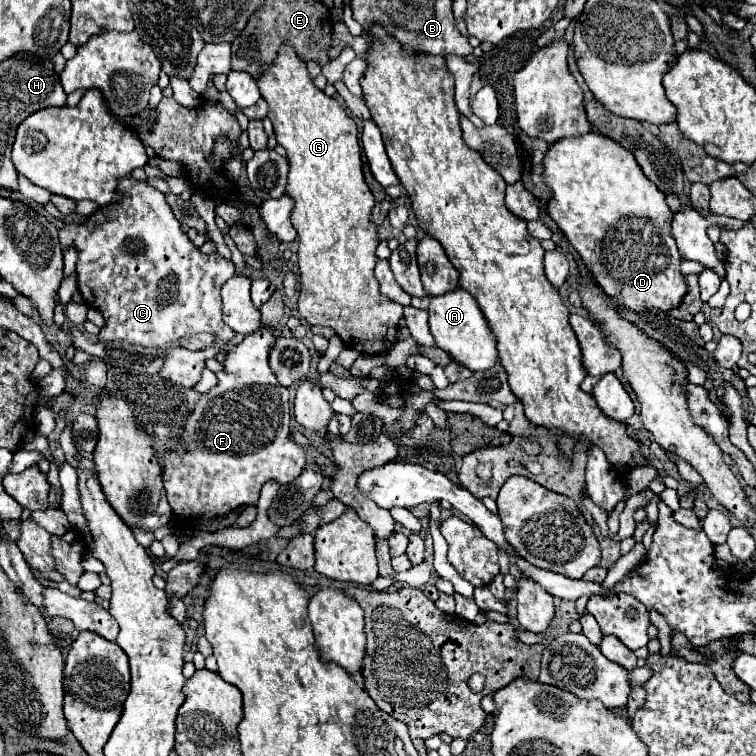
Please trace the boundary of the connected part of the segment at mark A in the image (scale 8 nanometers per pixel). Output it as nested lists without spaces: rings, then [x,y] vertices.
[[[458,287],[454,291],[448,291],[446,295],[430,297],[428,313],[430,313],[430,333],[434,335],[436,345],[444,349],[454,361],[458,361],[460,365],[472,371],[480,371],[496,365],[498,361],[496,337],[488,327],[478,303],[468,291]]]

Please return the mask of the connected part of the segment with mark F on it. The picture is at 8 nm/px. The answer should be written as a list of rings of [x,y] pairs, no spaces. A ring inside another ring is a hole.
[[[260,327],[258,331],[254,331],[252,335],[246,335],[244,341],[238,345],[238,347],[232,347],[228,353],[226,353],[226,359],[222,361],[224,365],[224,373],[226,375],[220,375],[220,371],[216,373],[218,377],[218,383],[208,391],[208,393],[202,393],[200,399],[196,401],[194,409],[188,413],[184,425],[182,425],[182,433],[178,435],[180,439],[180,447],[172,447],[168,451],[164,451],[162,455],[162,479],[164,479],[164,489],[168,493],[168,503],[172,507],[172,525],[174,527],[186,527],[190,525],[194,519],[198,517],[222,517],[222,515],[228,515],[230,511],[238,509],[238,507],[246,507],[246,505],[256,505],[258,503],[258,497],[260,497],[260,489],[266,481],[276,481],[280,485],[284,483],[292,483],[300,473],[302,473],[302,467],[306,463],[306,457],[304,457],[304,449],[290,441],[290,403],[288,403],[288,389],[286,387],[280,387],[280,383],[276,383],[276,377],[272,375],[270,367],[268,367],[268,351],[272,349],[272,343],[276,341],[276,331],[274,329],[266,329],[266,327]]]

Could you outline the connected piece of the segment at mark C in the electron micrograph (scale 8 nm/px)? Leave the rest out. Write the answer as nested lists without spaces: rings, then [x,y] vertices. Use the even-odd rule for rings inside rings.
[[[124,177],[124,179],[118,183],[118,193],[122,195],[120,201],[116,201],[116,203],[112,203],[112,205],[106,205],[104,209],[98,207],[90,217],[86,217],[86,221],[82,221],[82,223],[64,223],[64,227],[60,229],[60,245],[62,245],[62,249],[64,249],[64,251],[66,251],[66,249],[76,249],[76,251],[78,251],[78,261],[76,261],[78,291],[80,291],[84,303],[86,303],[88,307],[98,309],[98,311],[102,313],[102,317],[106,319],[106,327],[100,329],[100,335],[98,335],[98,339],[104,341],[104,343],[106,343],[106,341],[124,339],[124,341],[128,341],[128,343],[136,343],[136,345],[144,345],[144,347],[162,347],[162,345],[168,345],[168,343],[174,345],[174,343],[176,343],[180,337],[184,337],[184,335],[192,335],[192,333],[214,333],[214,335],[216,335],[216,343],[210,345],[210,347],[206,347],[206,349],[202,349],[202,351],[188,351],[188,349],[182,349],[182,347],[172,347],[172,351],[170,351],[170,355],[168,355],[168,359],[166,359],[166,363],[164,363],[164,367],[162,367],[162,371],[160,371],[160,375],[162,375],[164,379],[168,379],[168,381],[172,381],[172,383],[176,383],[176,385],[194,387],[194,385],[198,383],[198,379],[200,379],[200,373],[202,373],[202,369],[204,369],[206,357],[216,357],[218,349],[222,349],[222,347],[234,337],[234,331],[222,321],[222,303],[220,303],[220,287],[222,287],[224,281],[228,281],[228,279],[234,275],[234,263],[228,261],[228,259],[224,259],[220,253],[204,255],[198,247],[194,247],[192,241],[188,239],[188,235],[182,231],[180,223],[176,223],[176,217],[172,215],[168,203],[166,203],[166,199],[164,199],[164,195],[162,195],[158,189],[154,189],[152,185],[148,185],[148,181],[138,181],[138,179],[134,179],[134,177]]]

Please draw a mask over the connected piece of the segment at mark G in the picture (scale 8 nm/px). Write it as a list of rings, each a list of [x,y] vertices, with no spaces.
[[[282,45],[276,59],[262,69],[256,81],[262,97],[268,103],[268,119],[274,125],[276,141],[286,149],[290,161],[286,195],[294,199],[290,221],[296,227],[300,241],[298,313],[306,319],[308,325],[332,327],[346,347],[362,355],[378,355],[396,343],[396,327],[402,319],[404,307],[384,297],[374,277],[374,253],[378,247],[376,227],[370,223],[374,195],[370,193],[362,175],[362,155],[356,123],[346,115],[344,107],[334,97],[328,97],[312,83],[306,71],[306,63],[298,59],[296,51],[290,45]]]

